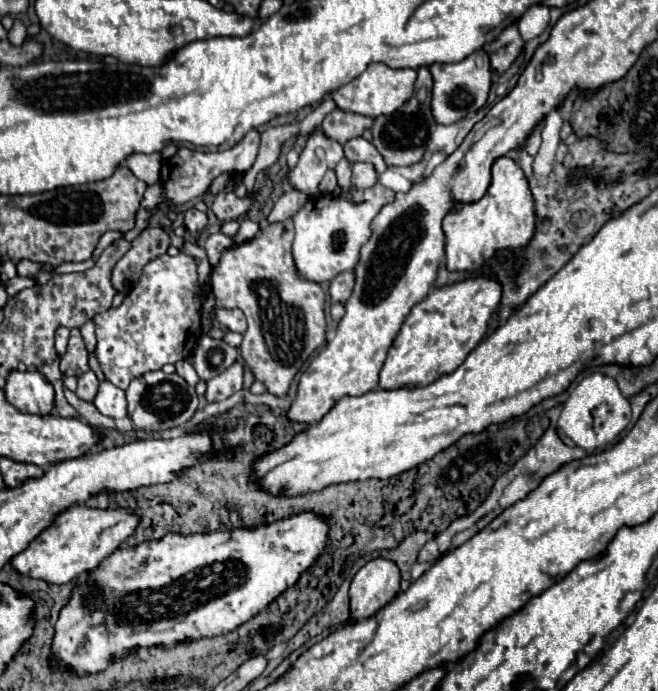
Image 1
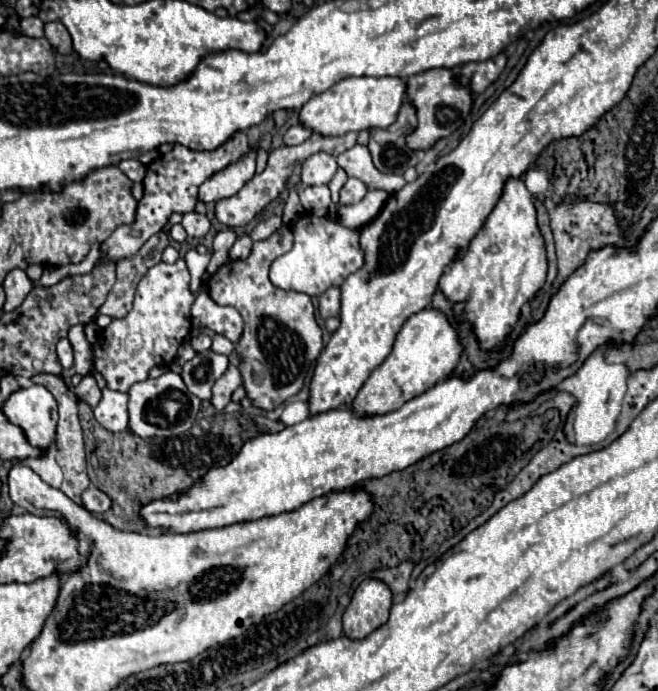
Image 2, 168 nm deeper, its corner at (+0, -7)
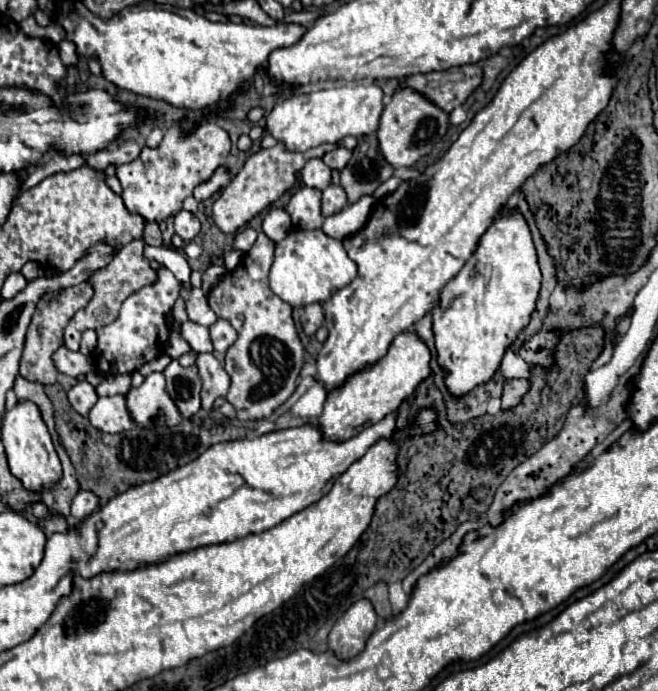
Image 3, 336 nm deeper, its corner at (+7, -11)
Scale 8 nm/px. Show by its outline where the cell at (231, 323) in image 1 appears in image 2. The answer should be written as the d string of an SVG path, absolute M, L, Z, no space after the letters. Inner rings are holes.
M203 285L191 306L191 322L198 329L207 327L213 333L227 337L237 343L243 333L243 319L235 307L221 307L211 299L207 287Z

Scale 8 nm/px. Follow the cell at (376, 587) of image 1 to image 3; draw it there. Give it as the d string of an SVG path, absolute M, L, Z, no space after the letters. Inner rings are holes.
M360 599L334 623L328 635L328 645L340 659L352 659L364 649L376 625L378 615L374 607L370 607L368 599Z

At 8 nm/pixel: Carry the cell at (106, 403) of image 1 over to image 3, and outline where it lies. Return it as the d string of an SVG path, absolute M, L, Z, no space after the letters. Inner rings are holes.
M124 395L100 397L96 405L90 409L88 419L98 431L104 431L104 433L120 433L120 431L134 427L126 409Z

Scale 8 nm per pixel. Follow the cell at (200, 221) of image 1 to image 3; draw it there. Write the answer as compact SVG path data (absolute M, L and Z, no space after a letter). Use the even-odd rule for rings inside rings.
M180 211L176 217L174 217L174 231L188 243L192 241L198 231L200 231L200 221L194 213L188 213L188 211Z

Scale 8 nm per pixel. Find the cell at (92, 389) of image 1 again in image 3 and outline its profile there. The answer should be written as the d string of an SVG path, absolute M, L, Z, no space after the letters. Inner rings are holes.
M80 381L68 391L68 401L80 415L88 415L88 411L94 407L96 399L98 399L98 395L88 381Z

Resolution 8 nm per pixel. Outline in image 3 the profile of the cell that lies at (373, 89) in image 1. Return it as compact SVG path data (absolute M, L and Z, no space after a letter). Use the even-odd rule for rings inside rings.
M329 81L321 84L304 85L295 90L294 97L278 103L266 117L266 129L286 145L290 151L308 151L310 147L318 147L322 143L338 143L346 135L370 135L376 133L380 115L384 111L384 91L376 83L364 85L356 81Z

